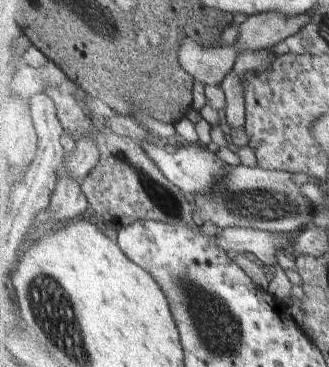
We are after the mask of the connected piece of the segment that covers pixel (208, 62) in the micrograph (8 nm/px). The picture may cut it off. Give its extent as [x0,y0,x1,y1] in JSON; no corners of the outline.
[178,38,239,85]

